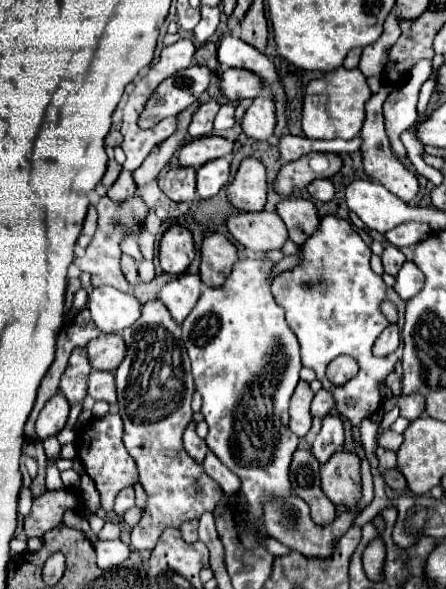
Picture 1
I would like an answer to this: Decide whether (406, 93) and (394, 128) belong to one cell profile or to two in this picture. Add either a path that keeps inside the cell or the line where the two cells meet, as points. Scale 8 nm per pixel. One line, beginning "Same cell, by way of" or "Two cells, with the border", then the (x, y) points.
Same cell, by way of (408, 110)

